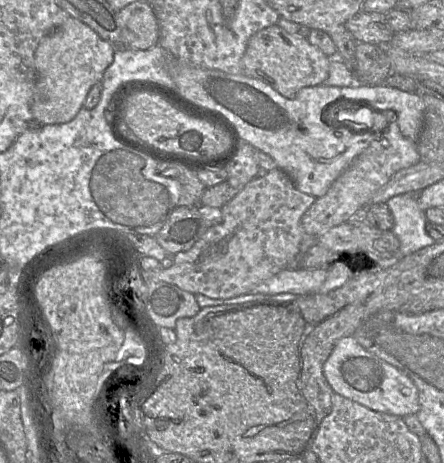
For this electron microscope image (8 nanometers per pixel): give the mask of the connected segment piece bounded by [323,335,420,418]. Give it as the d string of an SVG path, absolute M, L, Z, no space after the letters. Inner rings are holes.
M351 335L339 339L323 365L323 374L333 391L360 405L401 418L420 409L418 389L399 369L364 349Z

